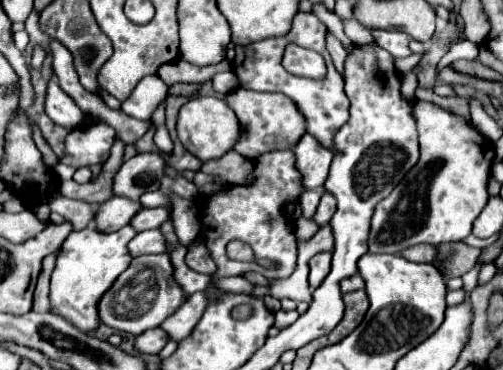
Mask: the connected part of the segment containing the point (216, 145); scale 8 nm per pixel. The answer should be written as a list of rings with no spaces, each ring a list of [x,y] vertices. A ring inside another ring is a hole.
[[[197,97],[181,107],[179,121],[177,121],[177,133],[179,133],[179,139],[185,145],[185,149],[205,163],[211,159],[219,159],[227,151],[231,151],[241,137],[241,127],[239,127],[237,115],[223,99]]]

